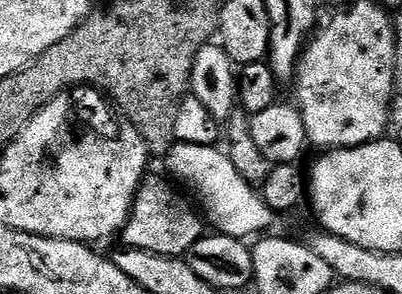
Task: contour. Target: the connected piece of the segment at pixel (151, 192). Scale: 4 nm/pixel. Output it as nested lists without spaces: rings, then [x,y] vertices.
[[[148,174],[137,189],[127,224],[121,232],[122,246],[133,251],[183,257],[203,238],[205,219],[193,206],[192,200],[170,178],[160,175]]]

